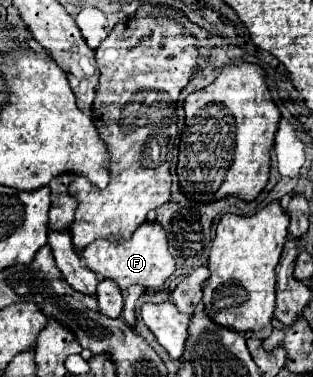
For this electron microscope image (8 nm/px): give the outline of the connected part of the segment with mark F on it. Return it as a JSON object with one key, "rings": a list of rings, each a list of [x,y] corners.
{"rings":[[[146,222],[132,234],[130,240],[116,242],[116,240],[96,240],[82,252],[84,264],[96,272],[100,278],[108,278],[118,284],[122,294],[134,284],[140,284],[146,292],[158,292],[166,278],[172,276],[176,270],[174,258],[168,252],[168,238],[164,228],[156,222]]]}

